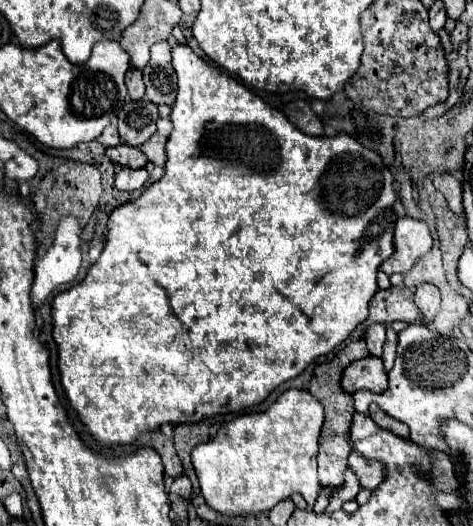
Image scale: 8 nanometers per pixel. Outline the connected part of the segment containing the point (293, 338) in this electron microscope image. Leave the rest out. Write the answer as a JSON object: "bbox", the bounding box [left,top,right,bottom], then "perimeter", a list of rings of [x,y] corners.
{"bbox":[53,43,397,445],"perimeter":[[[173,43],[173,67],[175,67],[175,71],[177,71],[177,77],[179,77],[179,89],[177,89],[177,101],[175,101],[175,103],[173,103],[173,111],[171,111],[171,121],[173,121],[173,131],[171,131],[171,137],[169,137],[169,141],[167,141],[167,157],[169,157],[169,159],[167,159],[167,163],[165,163],[165,175],[163,175],[163,177],[161,177],[161,179],[159,179],[159,181],[157,181],[157,183],[153,183],[153,185],[151,185],[151,187],[147,187],[147,189],[145,189],[145,191],[143,191],[143,193],[141,193],[141,197],[137,197],[137,199],[133,199],[133,201],[129,201],[129,203],[123,203],[123,205],[119,205],[119,207],[117,207],[117,209],[115,209],[115,211],[113,211],[113,213],[111,213],[111,217],[109,217],[109,225],[107,225],[107,229],[109,229],[109,231],[107,231],[107,243],[105,243],[105,249],[103,249],[103,253],[101,253],[101,257],[99,257],[99,261],[97,261],[97,263],[95,263],[95,265],[93,265],[93,267],[91,267],[91,269],[89,269],[89,273],[87,273],[87,277],[85,277],[85,279],[83,279],[83,281],[81,281],[81,283],[79,283],[79,285],[75,285],[75,287],[71,287],[71,289],[67,289],[67,291],[63,291],[63,293],[59,293],[59,295],[57,295],[57,297],[55,297],[55,301],[53,301],[53,305],[55,305],[55,311],[53,311],[53,319],[55,319],[55,323],[53,323],[53,339],[55,339],[55,343],[57,343],[57,349],[59,349],[59,371],[61,371],[61,383],[63,383],[63,389],[65,389],[65,393],[67,393],[67,399],[69,399],[69,403],[71,403],[71,407],[73,407],[73,409],[75,409],[75,411],[77,411],[77,413],[79,413],[79,417],[81,417],[81,421],[83,421],[83,423],[85,423],[85,425],[87,425],[87,429],[89,429],[89,431],[91,431],[91,435],[93,435],[93,437],[95,437],[95,439],[97,439],[97,441],[99,441],[99,443],[109,443],[109,445],[125,445],[125,443],[131,443],[131,441],[135,441],[135,437],[137,437],[137,435],[139,435],[139,433],[143,433],[143,431],[153,431],[153,429],[157,429],[157,427],[159,427],[159,425],[163,425],[163,423],[173,423],[173,425],[177,425],[177,423],[197,423],[197,421],[201,421],[201,419],[205,419],[205,417],[213,417],[213,415],[219,415],[219,413],[229,413],[229,411],[237,411],[237,409],[243,409],[243,407],[249,407],[249,405],[255,405],[255,403],[261,403],[261,401],[263,401],[263,399],[265,399],[265,397],[267,397],[267,395],[269,395],[269,393],[271,393],[271,391],[273,391],[273,389],[275,389],[275,387],[277,387],[277,385],[281,385],[281,383],[283,383],[283,381],[289,381],[289,379],[293,379],[293,377],[297,377],[297,375],[299,375],[299,373],[303,373],[303,369],[305,369],[305,367],[307,367],[307,365],[309,365],[309,363],[311,363],[311,361],[313,361],[313,359],[315,359],[315,357],[319,357],[319,355],[325,355],[325,353],[329,353],[329,351],[333,351],[333,349],[335,349],[335,347],[337,347],[337,345],[339,345],[339,343],[343,343],[343,341],[345,341],[345,339],[347,339],[347,337],[349,337],[349,335],[351,335],[351,331],[353,331],[353,329],[355,329],[355,327],[357,327],[357,325],[359,325],[359,323],[363,323],[363,321],[365,321],[365,319],[367,319],[367,307],[369,307],[369,301],[371,301],[371,299],[373,299],[373,295],[375,295],[375,291],[377,291],[377,271],[379,271],[379,265],[381,265],[381,263],[383,263],[383,261],[385,261],[385,259],[387,259],[387,257],[391,257],[391,255],[393,255],[393,251],[395,251],[395,245],[393,245],[393,229],[395,229],[395,221],[397,221],[397,215],[395,215],[395,211],[393,211],[393,203],[395,203],[395,201],[397,201],[397,183],[395,183],[395,179],[393,179],[393,173],[391,173],[391,171],[389,171],[389,167],[387,167],[387,165],[385,165],[385,163],[383,163],[383,159],[381,159],[381,155],[379,155],[379,153],[377,153],[377,151],[373,151],[373,149],[369,149],[369,147],[365,147],[365,145],[361,145],[361,143],[359,143],[359,141],[357,141],[357,139],[355,139],[355,137],[351,137],[351,135],[347,135],[347,133],[343,133],[343,131],[341,131],[341,133],[337,133],[337,135],[333,135],[333,137],[327,137],[327,135],[323,135],[323,137],[311,137],[311,135],[305,135],[305,133],[301,133],[301,131],[299,131],[299,129],[297,129],[297,127],[295,127],[295,125],[293,125],[293,123],[291,123],[291,121],[289,121],[289,119],[287,119],[287,117],[285,117],[285,115],[283,115],[283,113],[281,113],[281,111],[279,111],[279,109],[275,109],[275,107],[271,107],[271,105],[269,105],[269,103],[265,103],[265,101],[263,101],[263,99],[261,99],[261,97],[259,97],[259,95],[255,95],[255,93],[253,93],[253,91],[249,91],[249,89],[247,89],[247,87],[245,87],[245,85],[241,85],[241,83],[239,83],[239,81],[235,81],[235,79],[233,79],[233,77],[229,77],[229,75],[227,75],[227,73],[223,73],[223,71],[221,71],[221,69],[217,69],[217,67],[213,67],[213,65],[209,65],[209,63],[205,63],[205,61],[203,61],[203,59],[199,59],[199,57],[197,57],[197,55],[195,55],[195,53],[193,53],[193,51],[191,51],[191,47],[189,47],[189,45],[177,45],[177,43]]]}

